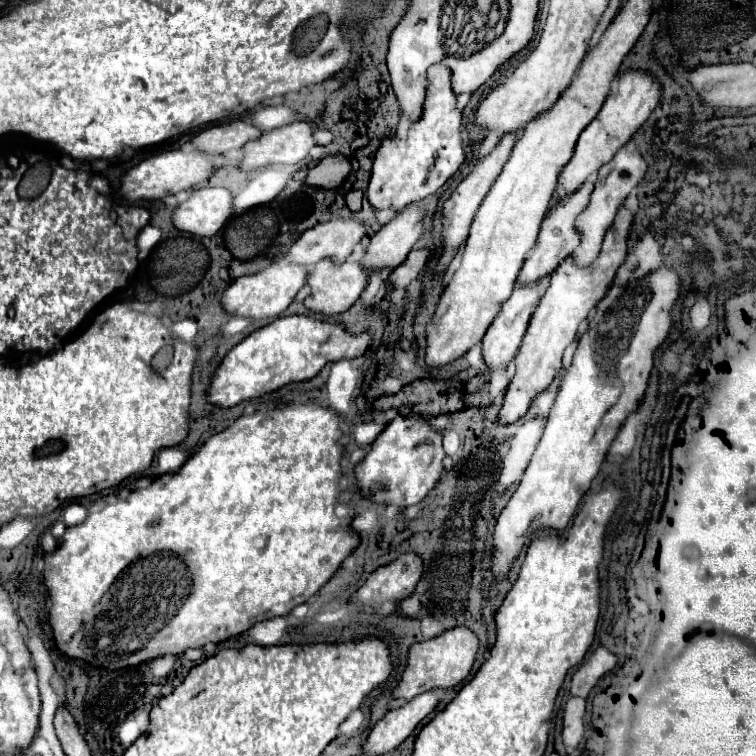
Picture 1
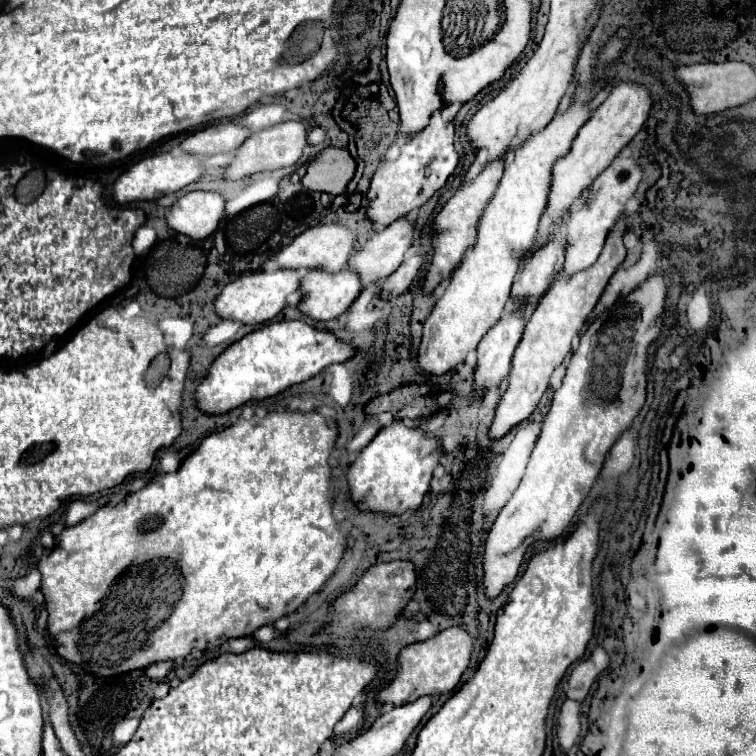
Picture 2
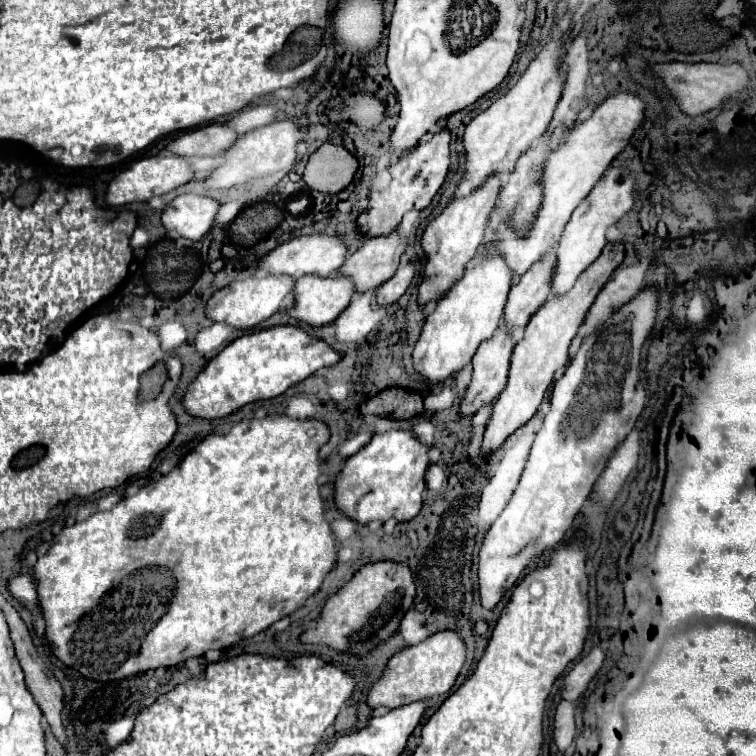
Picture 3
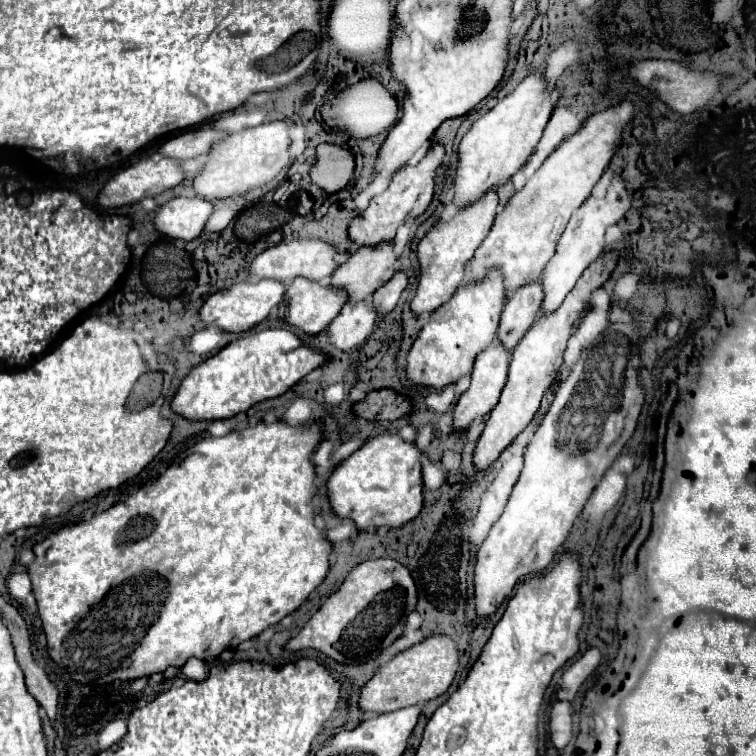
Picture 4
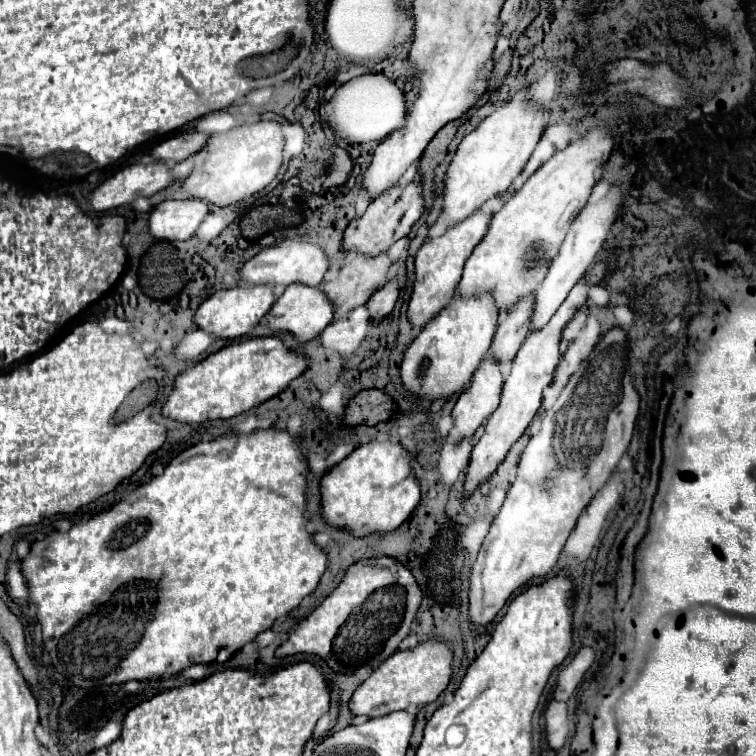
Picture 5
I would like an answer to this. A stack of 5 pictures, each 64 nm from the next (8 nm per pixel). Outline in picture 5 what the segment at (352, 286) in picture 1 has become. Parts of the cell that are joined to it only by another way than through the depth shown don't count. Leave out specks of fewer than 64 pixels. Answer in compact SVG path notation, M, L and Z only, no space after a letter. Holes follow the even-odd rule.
M290 284L284 288L284 292L272 304L272 308L266 316L266 324L274 332L288 332L294 336L294 340L298 344L304 344L308 340L314 340L332 322L332 316L334 316L332 304L318 288L310 288L304 284Z

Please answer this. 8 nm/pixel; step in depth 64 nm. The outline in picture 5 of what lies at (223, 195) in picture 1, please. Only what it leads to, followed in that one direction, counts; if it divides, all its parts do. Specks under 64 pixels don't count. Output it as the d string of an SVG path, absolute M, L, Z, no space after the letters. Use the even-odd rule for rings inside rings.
M164 200L152 208L148 228L154 240L190 240L206 214L208 204L202 200Z

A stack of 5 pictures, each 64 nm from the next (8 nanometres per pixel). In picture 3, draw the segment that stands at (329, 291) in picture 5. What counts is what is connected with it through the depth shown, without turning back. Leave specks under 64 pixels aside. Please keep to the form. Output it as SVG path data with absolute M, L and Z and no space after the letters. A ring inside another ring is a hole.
M394 230L390 236L368 238L342 266L338 274L356 282L356 292L372 292L394 276L404 252L404 244Z

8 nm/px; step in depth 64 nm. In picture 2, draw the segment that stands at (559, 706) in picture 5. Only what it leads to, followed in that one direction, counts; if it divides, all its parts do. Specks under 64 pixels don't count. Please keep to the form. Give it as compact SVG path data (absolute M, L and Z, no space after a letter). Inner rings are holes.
M564 700L558 714L558 742L562 750L570 750L580 736L580 702Z

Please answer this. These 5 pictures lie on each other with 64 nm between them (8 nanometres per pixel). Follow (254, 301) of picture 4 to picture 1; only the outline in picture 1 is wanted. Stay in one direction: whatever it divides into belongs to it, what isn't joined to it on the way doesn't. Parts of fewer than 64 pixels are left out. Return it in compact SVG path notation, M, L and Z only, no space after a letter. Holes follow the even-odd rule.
M276 264L270 268L264 268L258 274L252 276L240 276L236 278L222 294L220 304L228 314L264 320L264 318L276 318L282 314L290 302L294 300L296 292L306 284L306 268L296 264Z

